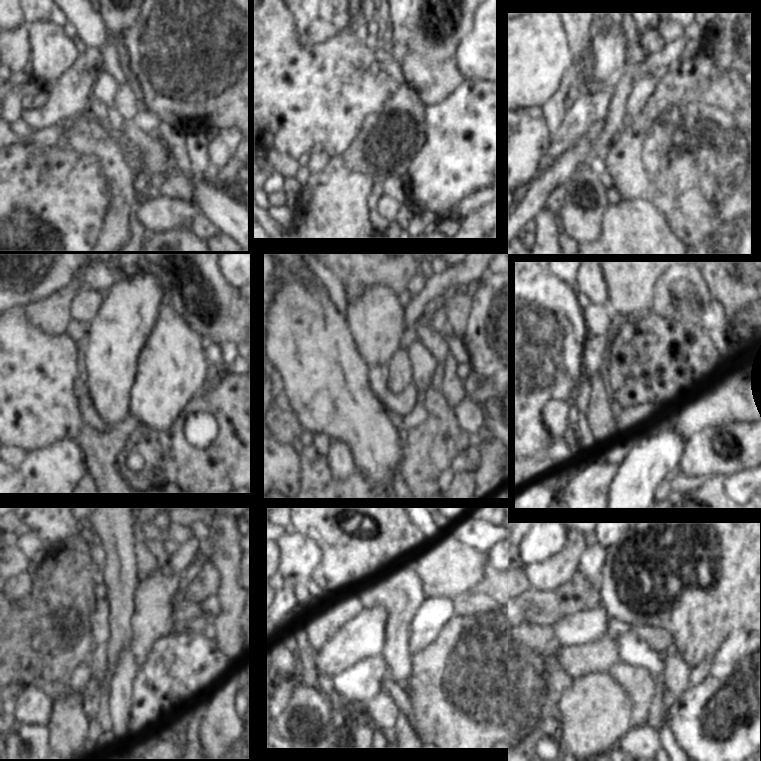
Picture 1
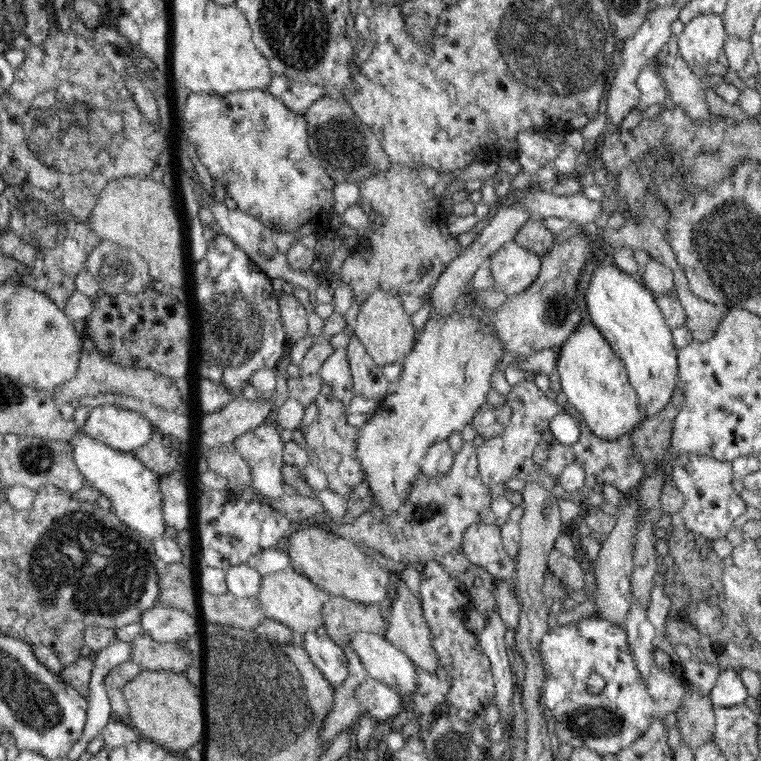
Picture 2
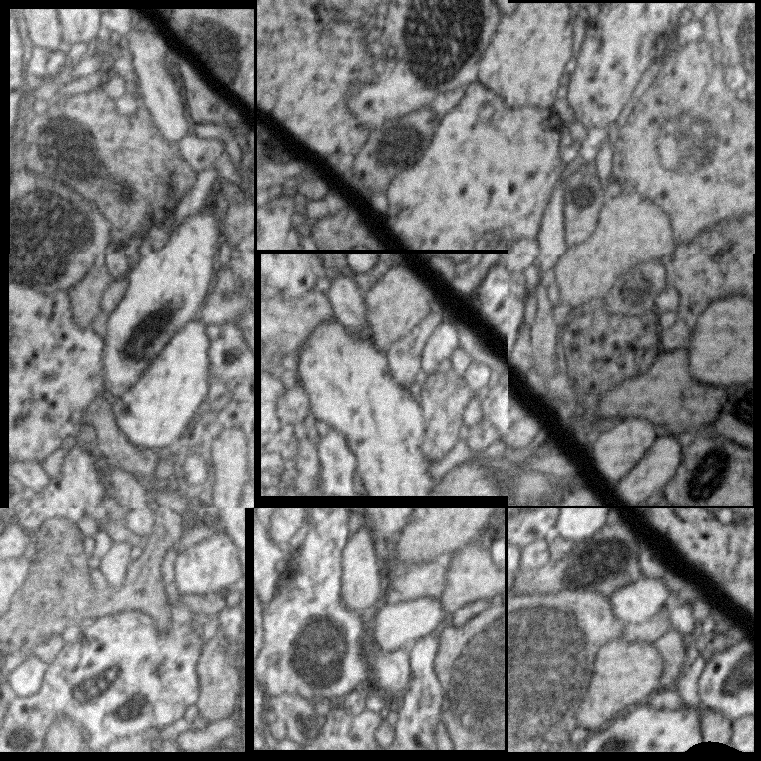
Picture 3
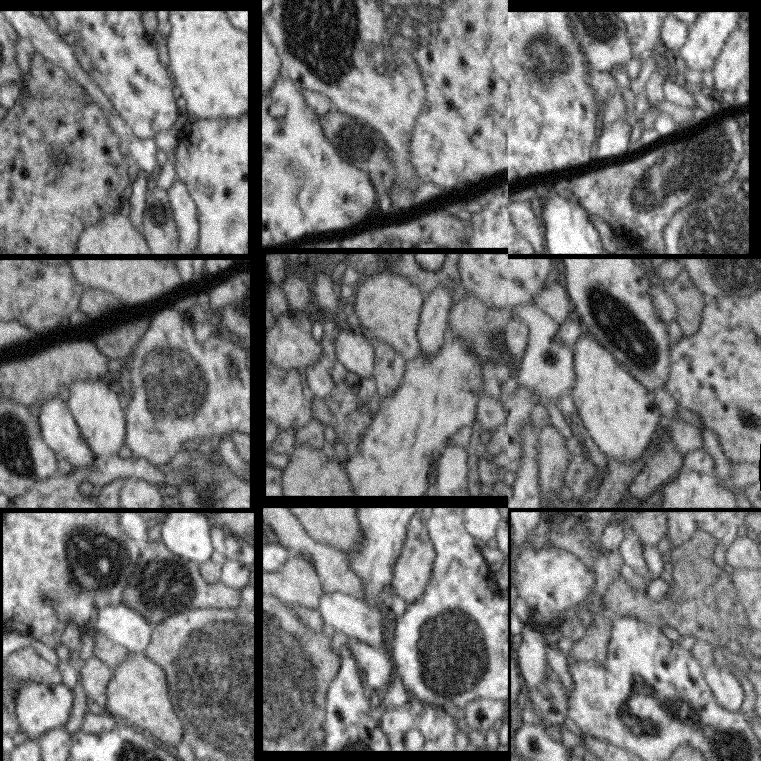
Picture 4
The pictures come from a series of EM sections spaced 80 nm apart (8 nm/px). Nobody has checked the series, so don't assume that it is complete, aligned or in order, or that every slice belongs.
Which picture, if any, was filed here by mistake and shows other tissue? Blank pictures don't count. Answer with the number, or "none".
none

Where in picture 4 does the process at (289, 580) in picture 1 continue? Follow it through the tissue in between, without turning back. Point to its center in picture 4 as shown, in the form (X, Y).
(481, 516)

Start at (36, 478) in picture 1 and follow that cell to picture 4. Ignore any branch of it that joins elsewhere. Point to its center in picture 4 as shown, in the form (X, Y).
(696, 502)

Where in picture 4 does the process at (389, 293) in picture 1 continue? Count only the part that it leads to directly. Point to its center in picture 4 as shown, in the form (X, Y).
(390, 306)

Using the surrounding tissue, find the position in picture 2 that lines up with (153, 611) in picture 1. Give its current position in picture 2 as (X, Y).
(609, 595)

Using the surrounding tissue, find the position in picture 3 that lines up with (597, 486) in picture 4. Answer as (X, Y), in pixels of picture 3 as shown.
(175, 483)

